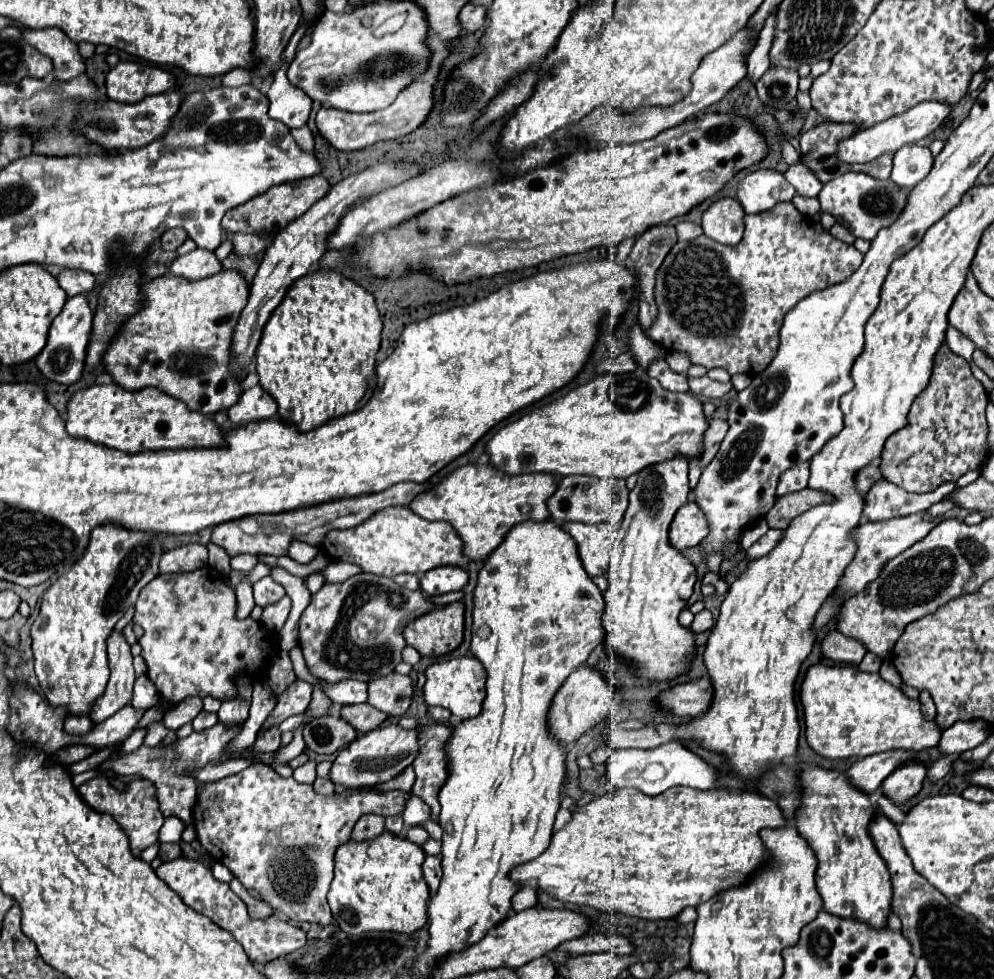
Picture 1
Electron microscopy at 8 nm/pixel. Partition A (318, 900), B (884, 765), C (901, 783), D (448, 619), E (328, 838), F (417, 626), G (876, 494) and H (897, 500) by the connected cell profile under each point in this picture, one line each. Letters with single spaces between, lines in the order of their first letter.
A E
B
C
D F
G H

